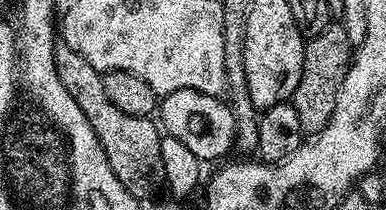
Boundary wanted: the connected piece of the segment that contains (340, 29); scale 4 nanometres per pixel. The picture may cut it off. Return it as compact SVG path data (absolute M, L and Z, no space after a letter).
M331 24L319 36L308 39L303 52L303 76L299 76L299 88L295 88L292 104L299 116L299 124L306 135L320 132L335 112L335 96L351 61L351 45L344 25Z

